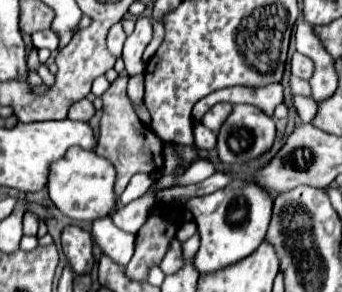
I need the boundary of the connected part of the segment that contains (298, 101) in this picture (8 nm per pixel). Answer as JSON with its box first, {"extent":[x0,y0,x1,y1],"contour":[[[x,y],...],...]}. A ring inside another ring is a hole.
{"extent":[292,95,316,123],"contour":[[[292,95],[292,105],[294,105],[296,115],[302,119],[302,123],[310,123],[312,117],[316,115],[316,101],[312,97]]]}

